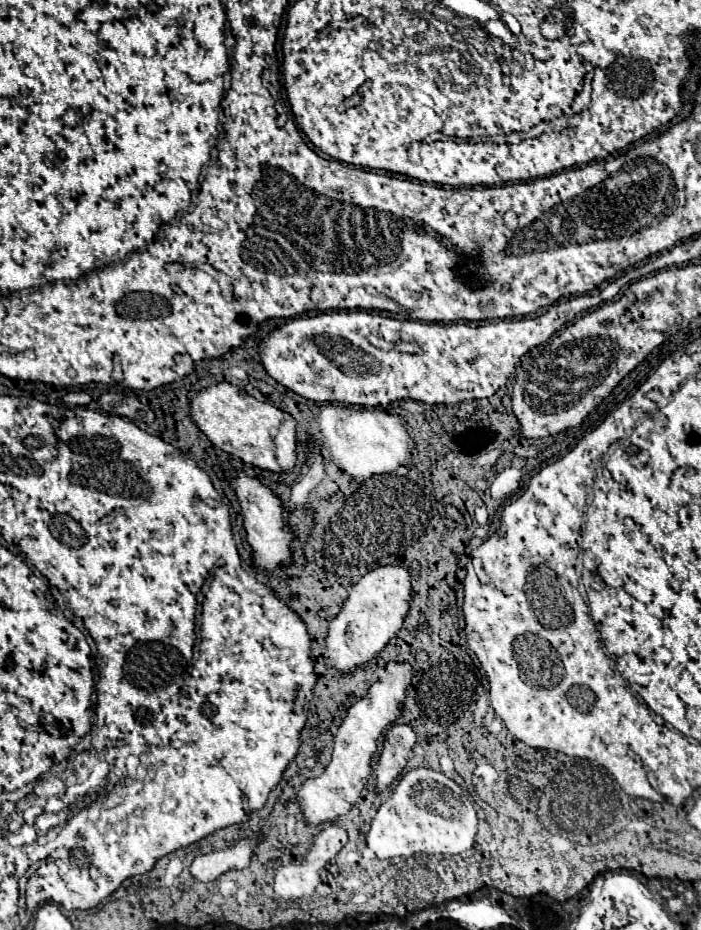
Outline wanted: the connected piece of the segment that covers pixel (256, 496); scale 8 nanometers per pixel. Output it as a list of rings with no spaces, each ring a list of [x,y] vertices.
[[[239,471],[233,477],[233,487],[237,491],[237,497],[239,497],[239,503],[241,503],[241,509],[243,509],[245,531],[247,531],[249,545],[253,547],[255,565],[261,567],[261,569],[273,569],[273,567],[277,567],[281,563],[289,563],[289,559],[291,559],[289,545],[291,545],[293,533],[285,531],[287,511],[285,511],[281,499],[277,499],[271,493],[271,489],[267,489],[265,485],[261,485],[257,479],[251,479],[243,471]]]

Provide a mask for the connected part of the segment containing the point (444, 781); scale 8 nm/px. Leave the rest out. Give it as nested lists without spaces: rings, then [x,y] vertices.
[[[433,769],[407,771],[391,797],[379,807],[367,833],[367,847],[379,859],[409,857],[415,853],[463,853],[473,847],[477,835],[477,813],[463,791],[453,779]]]

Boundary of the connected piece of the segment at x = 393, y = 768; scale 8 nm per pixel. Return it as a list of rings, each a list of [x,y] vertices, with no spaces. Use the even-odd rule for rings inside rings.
[[[393,725],[387,731],[377,765],[377,791],[385,791],[401,775],[409,761],[413,745],[415,733],[409,725]]]

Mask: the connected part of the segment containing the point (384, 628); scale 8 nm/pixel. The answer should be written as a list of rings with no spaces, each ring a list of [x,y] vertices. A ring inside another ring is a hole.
[[[385,565],[369,571],[351,589],[349,597],[343,601],[341,611],[331,619],[325,653],[335,671],[341,675],[355,673],[361,665],[369,663],[395,633],[403,627],[403,617],[409,611],[411,601],[411,577],[401,565]]]

